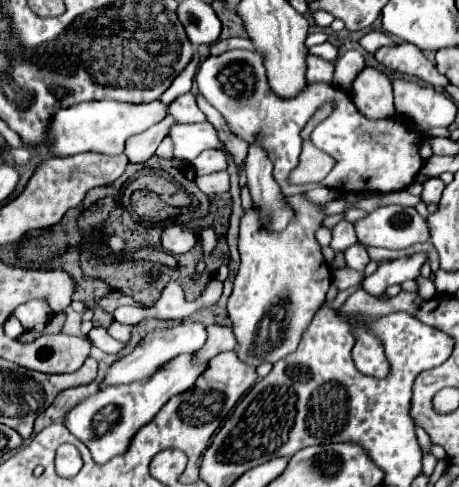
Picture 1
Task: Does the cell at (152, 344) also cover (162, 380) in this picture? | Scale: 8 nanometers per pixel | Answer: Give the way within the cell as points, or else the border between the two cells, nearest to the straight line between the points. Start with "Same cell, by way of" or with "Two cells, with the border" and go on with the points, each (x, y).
Two cells, with the border (98, 390), (150, 379), (164, 364), (173, 360), (176, 356), (195, 353)

